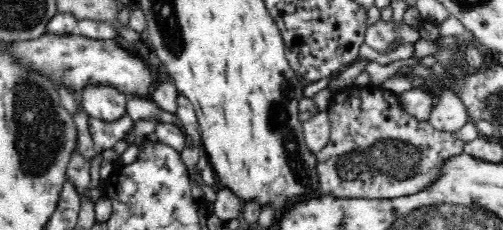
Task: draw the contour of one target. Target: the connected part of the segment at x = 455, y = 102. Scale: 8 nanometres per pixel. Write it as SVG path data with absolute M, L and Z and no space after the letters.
M443 90L435 99L428 121L435 130L454 133L469 120L461 99L454 92Z

